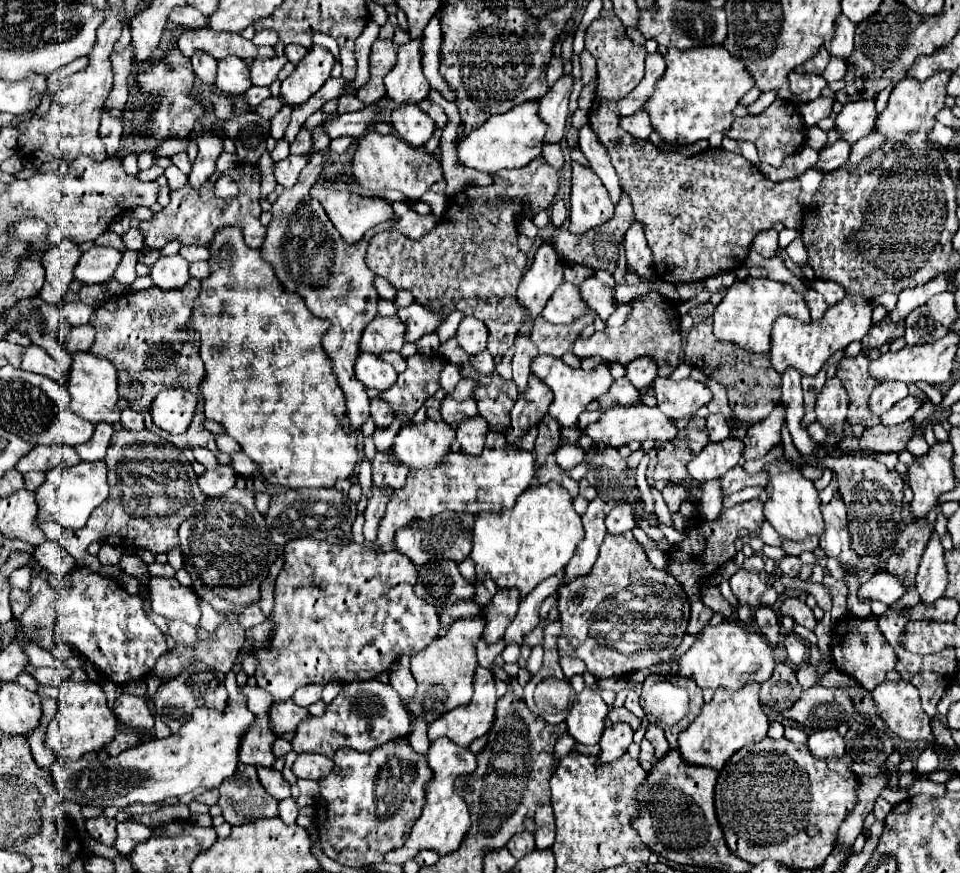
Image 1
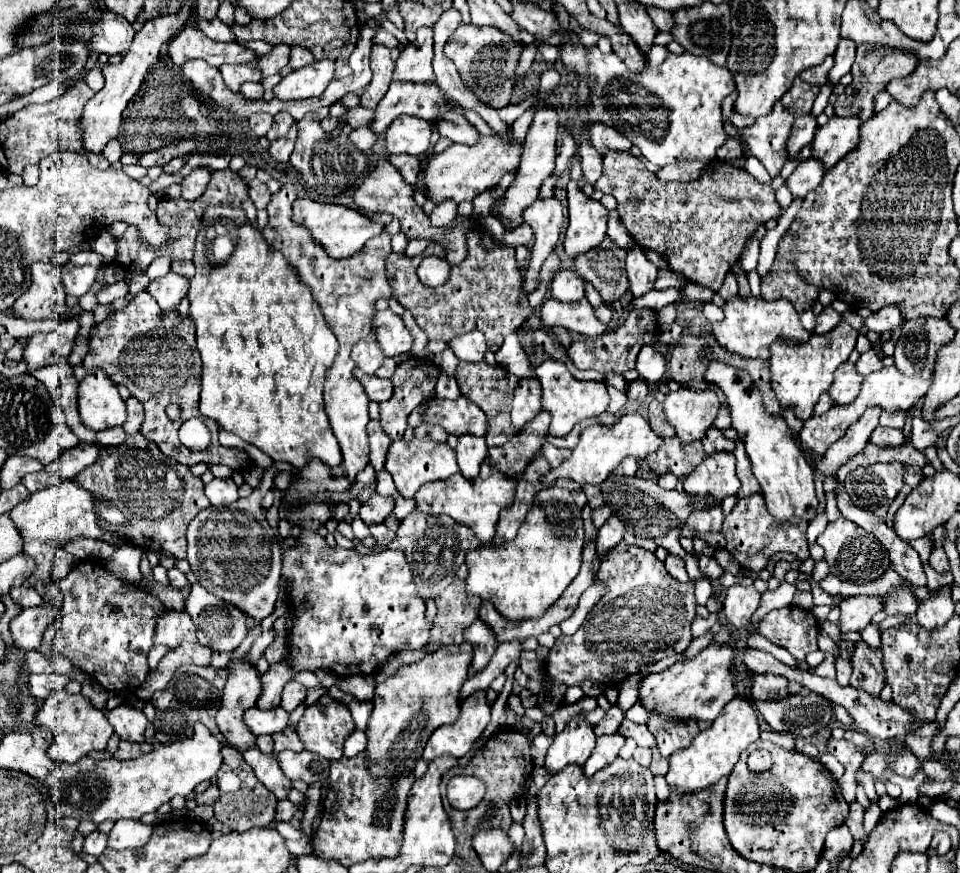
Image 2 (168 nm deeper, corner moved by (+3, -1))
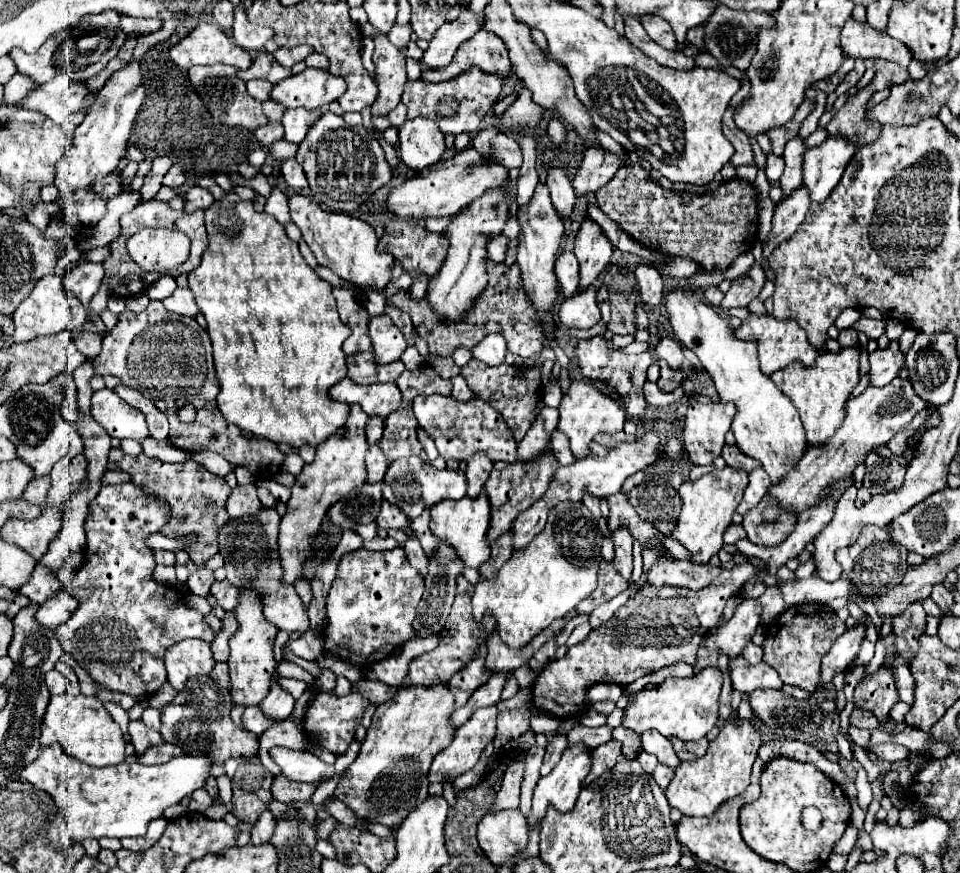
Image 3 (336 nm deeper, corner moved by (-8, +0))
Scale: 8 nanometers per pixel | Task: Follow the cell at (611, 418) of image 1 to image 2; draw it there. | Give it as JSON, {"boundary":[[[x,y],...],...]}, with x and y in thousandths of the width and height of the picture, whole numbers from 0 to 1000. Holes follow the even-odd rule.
{"boundary":[[[650,474],[638,488],[625,488],[625,486],[610,488],[604,497],[602,511],[596,515],[596,522],[592,527],[588,527],[581,536],[575,536],[569,545],[565,545],[565,552],[575,557],[577,550],[581,550],[581,548],[594,548],[594,550],[602,552],[604,557],[627,554],[633,548],[633,543],[646,532],[648,525],[652,525],[652,522],[671,525],[673,520],[683,518],[688,513],[688,509],[690,509],[690,499],[685,499],[677,490],[673,479],[667,474]]]}

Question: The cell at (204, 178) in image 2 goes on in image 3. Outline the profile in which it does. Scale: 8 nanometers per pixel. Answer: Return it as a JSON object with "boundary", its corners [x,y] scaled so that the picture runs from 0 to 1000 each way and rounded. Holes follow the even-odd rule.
{"boundary":[[[201,212],[191,221],[191,230],[193,230],[193,242],[201,244],[205,239],[216,239],[224,228],[216,216],[211,216],[207,212]]]}

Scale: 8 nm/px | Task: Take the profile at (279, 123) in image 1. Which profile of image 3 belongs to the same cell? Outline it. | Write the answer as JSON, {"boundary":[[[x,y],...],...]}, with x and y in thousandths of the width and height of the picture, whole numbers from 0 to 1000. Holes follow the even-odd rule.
{"boundary":[[[299,125],[295,132],[295,145],[297,145],[297,159],[303,164],[314,164],[318,159],[318,152],[322,150],[322,143],[334,134],[334,125],[320,127],[320,125]]]}

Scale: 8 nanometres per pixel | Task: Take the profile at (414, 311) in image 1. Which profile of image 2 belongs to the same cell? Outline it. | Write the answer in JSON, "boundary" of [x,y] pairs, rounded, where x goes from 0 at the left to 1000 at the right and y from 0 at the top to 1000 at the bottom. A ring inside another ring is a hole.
{"boundary":[[[406,353],[400,357],[394,357],[390,362],[390,378],[394,385],[396,399],[400,401],[400,405],[404,410],[427,403],[431,396],[431,387],[427,383],[427,378],[423,376],[419,362],[410,360]]]}

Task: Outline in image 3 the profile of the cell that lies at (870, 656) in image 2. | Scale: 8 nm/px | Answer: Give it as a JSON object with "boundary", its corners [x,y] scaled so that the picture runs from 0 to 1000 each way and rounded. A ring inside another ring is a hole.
{"boundary":[[[918,764],[907,778],[899,780],[891,789],[891,808],[909,817],[918,828],[926,826],[928,810],[936,803],[930,773]]]}

